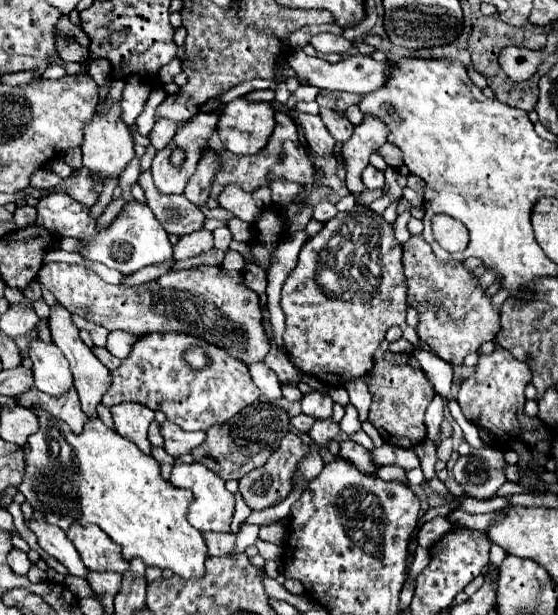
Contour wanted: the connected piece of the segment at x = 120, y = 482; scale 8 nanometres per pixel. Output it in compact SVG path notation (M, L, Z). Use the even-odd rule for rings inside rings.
M33 405L31 409L39 415L39 429L27 441L29 453L25 457L25 475L17 491L25 495L33 509L45 515L47 523L53 523L63 531L67 531L75 521L83 525L95 523L111 537L113 543L121 545L121 553L127 561L133 557L141 557L145 565L171 569L183 579L203 577L203 563L207 559L205 541L185 517L187 507L193 501L189 489L179 489L173 487L169 481L163 481L159 475L159 463L151 455L141 453L129 439L105 427L99 417L89 419L81 433L73 433L67 423L61 423L61 419L49 415L41 407Z

